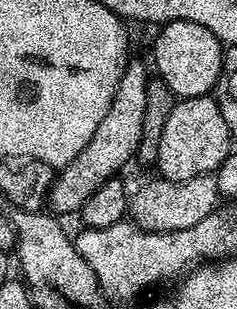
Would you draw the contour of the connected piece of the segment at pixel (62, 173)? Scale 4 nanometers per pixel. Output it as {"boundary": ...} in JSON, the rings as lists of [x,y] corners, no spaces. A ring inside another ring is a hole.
{"boundary":[[[136,59],[129,60],[128,66],[122,71],[122,79],[118,79],[116,94],[110,103],[110,111],[106,111],[106,119],[102,119],[102,123],[98,123],[94,135],[90,135],[90,143],[86,143],[86,147],[82,147],[82,151],[78,151],[76,158],[55,174],[52,190],[49,191],[47,200],[53,214],[79,214],[86,199],[90,199],[90,195],[94,195],[94,191],[98,191],[98,187],[102,187],[102,183],[117,176],[121,172],[119,169],[131,157],[135,158],[139,154],[150,80],[150,69],[147,64],[145,65]]]}

